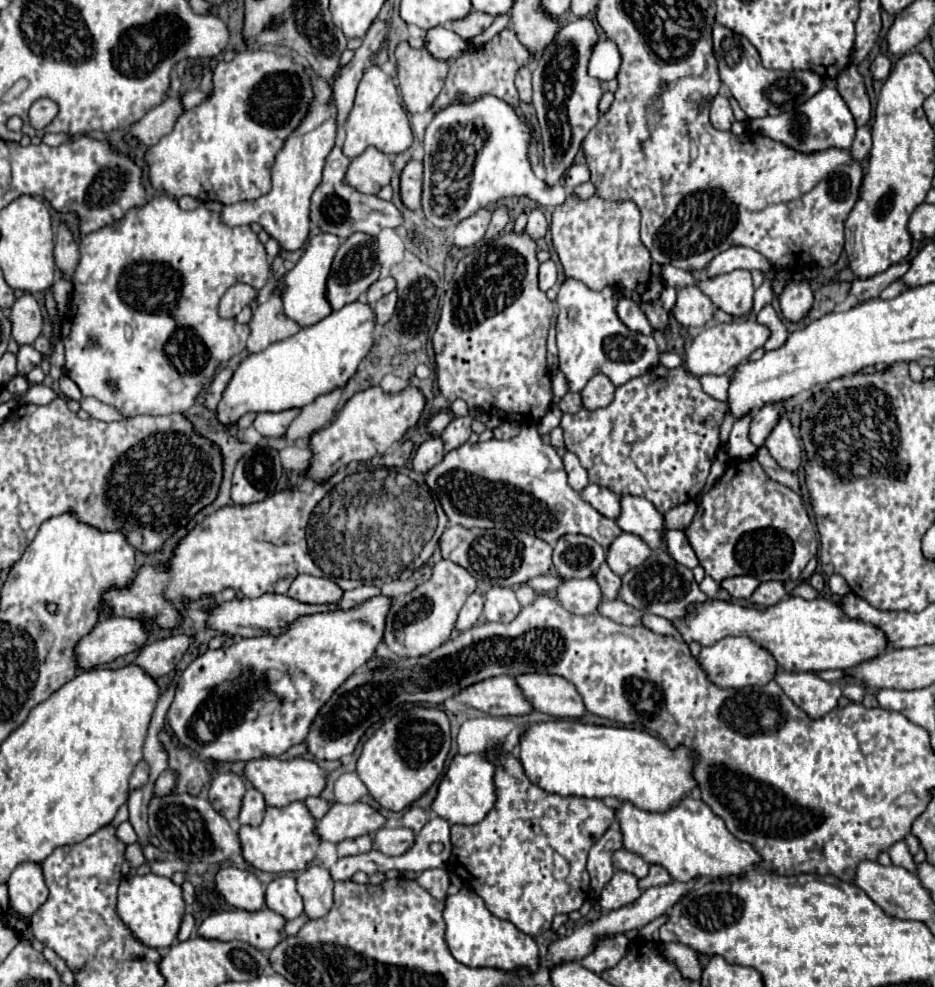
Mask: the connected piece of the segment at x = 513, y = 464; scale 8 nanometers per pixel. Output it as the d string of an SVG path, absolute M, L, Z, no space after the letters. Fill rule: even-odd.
M524 424L520 434L510 440L488 440L488 442L464 442L462 446L444 454L442 462L430 468L424 474L426 484L438 496L446 516L452 524L462 524L464 528L508 528L522 530L532 536L540 536L548 544L556 544L556 540L564 534L584 534L594 538L606 550L620 534L620 528L614 520L602 516L590 504L582 500L582 496L568 486L568 478L564 472L562 458L550 444L540 440L536 424Z

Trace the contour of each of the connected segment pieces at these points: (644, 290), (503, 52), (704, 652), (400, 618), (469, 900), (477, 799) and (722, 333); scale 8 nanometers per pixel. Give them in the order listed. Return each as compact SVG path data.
M568 196L564 204L556 206L550 232L566 276L582 280L592 290L610 284L622 288L624 294L632 296L642 306L654 328L668 332L668 312L658 302L664 280L660 276L660 264L656 264L644 244L640 244L640 210L636 204L604 202L596 196L588 200Z
M506 28L506 30L498 32L492 40L488 40L480 48L468 50L468 52L464 52L462 56L458 56L452 62L448 78L446 78L446 84L444 84L442 92L438 94L438 98L432 104L432 112L438 112L438 110L442 110L442 108L446 108L446 106L450 106L454 102L472 104L480 96L486 96L486 94L502 98L510 106L518 108L520 106L520 98L518 98L516 86L514 86L514 78L516 78L516 72L522 66L528 66L532 62L532 58L534 58L534 54L526 50L526 46L518 40L514 30Z
M742 636L740 638L722 638L714 646L702 648L696 660L702 666L702 670L706 672L708 680L712 684L716 684L718 688L764 686L774 678L774 674L778 670L776 660L764 648L760 648L756 642L752 642L748 638L742 638Z
M450 560L436 562L430 580L416 586L410 594L392 600L384 628L384 644L388 646L388 650L402 658L418 658L442 646L446 640L450 640L458 612L466 596L470 596L476 590L476 584L476 578L462 566Z
M462 888L456 894L448 894L442 918L446 924L444 940L448 944L448 950L458 962L472 968L478 966L492 966L504 970L514 970L518 966L524 966L528 970L538 968L538 946L534 938L520 932L512 922L496 918L474 890Z
M456 754L436 790L436 798L432 802L434 814L438 814L444 820L450 820L450 824L478 824L496 802L494 784L492 784L494 768L482 754Z
M740 320L706 326L692 338L692 344L686 348L684 368L694 376L704 374L728 374L740 362L744 362L756 348L762 348L770 336L770 330L756 320Z

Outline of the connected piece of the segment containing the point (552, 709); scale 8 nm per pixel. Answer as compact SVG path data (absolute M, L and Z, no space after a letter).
M522 674L514 678L534 710L554 718L580 718L586 708L568 680L554 674Z

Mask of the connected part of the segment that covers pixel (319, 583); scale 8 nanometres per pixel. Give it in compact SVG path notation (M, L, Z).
M300 574L292 582L288 596L306 604L328 604L328 602L340 602L342 588L328 578Z

